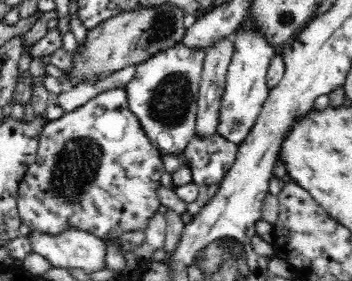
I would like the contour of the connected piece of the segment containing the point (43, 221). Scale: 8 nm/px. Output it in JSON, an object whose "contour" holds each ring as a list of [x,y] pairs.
{"contour":[[[125,86],[111,87],[93,96],[82,107],[45,124],[35,161],[18,184],[16,204],[20,221],[27,231],[57,235],[67,227],[78,227],[102,240],[118,239],[129,231],[145,231],[149,219],[161,205],[157,187],[162,185],[159,179],[166,170],[160,151],[150,142],[137,116],[129,110]]]}

